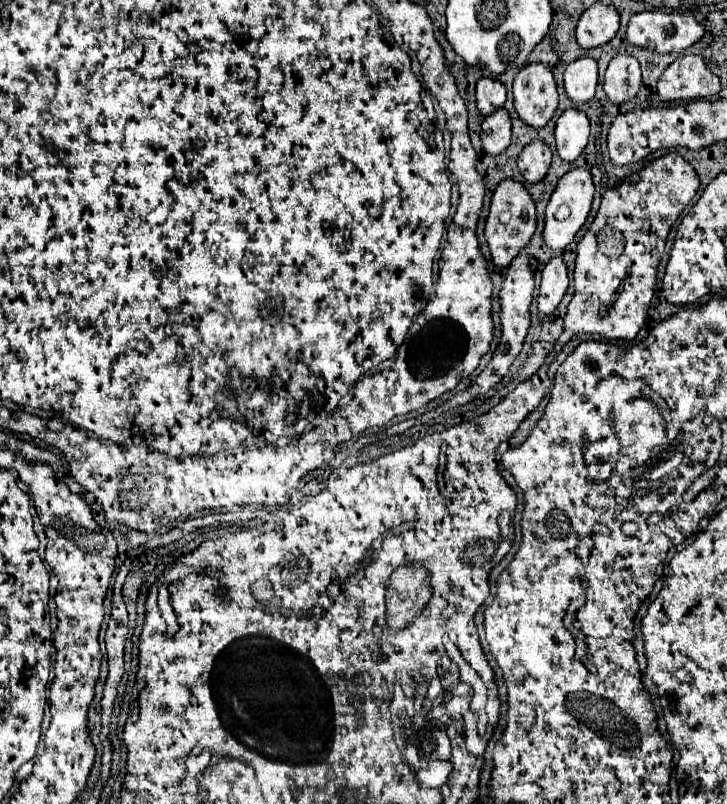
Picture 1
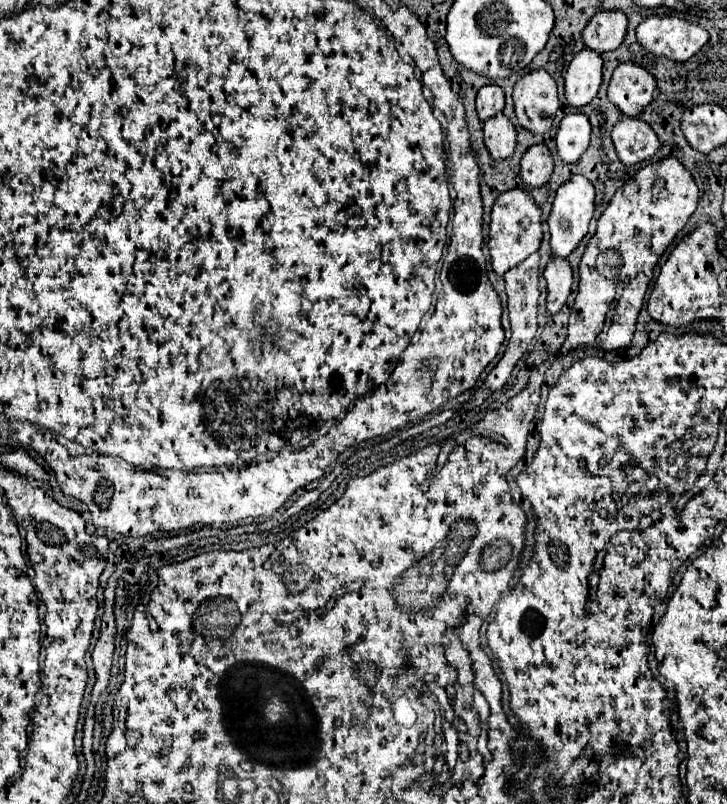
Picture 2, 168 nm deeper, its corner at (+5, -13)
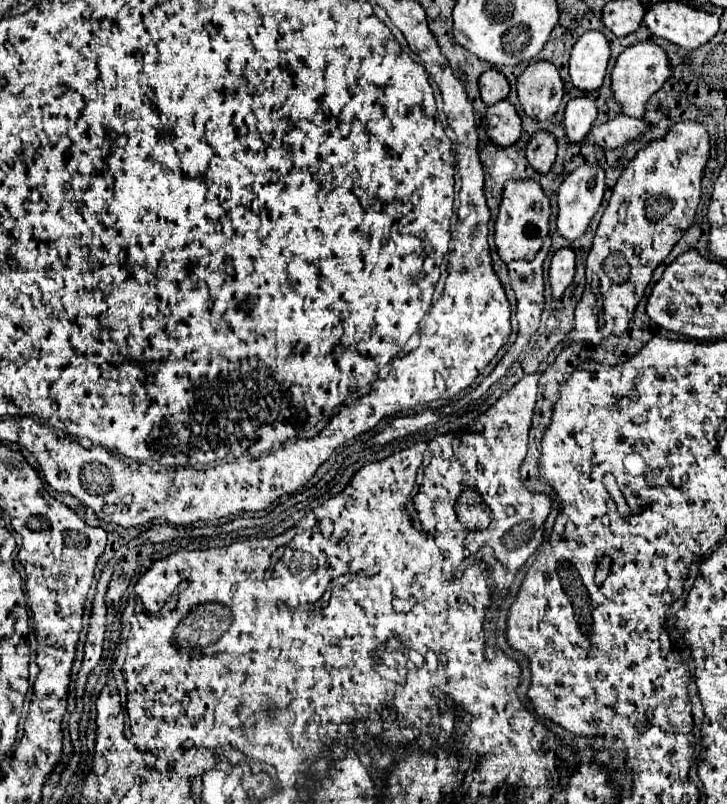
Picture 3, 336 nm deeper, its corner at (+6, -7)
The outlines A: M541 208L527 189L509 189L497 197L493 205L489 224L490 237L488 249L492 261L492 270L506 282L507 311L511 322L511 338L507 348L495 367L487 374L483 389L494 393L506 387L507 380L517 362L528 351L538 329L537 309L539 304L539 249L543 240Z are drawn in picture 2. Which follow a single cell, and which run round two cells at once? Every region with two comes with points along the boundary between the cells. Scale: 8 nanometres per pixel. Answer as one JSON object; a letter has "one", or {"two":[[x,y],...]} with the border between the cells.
{"A":{"two":[[538,251],[534,251],[517,265],[511,267],[503,276]]}}

